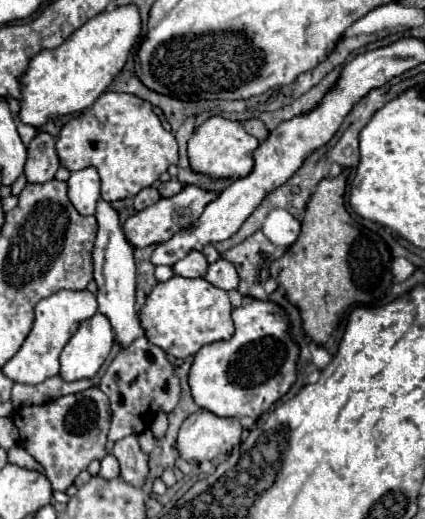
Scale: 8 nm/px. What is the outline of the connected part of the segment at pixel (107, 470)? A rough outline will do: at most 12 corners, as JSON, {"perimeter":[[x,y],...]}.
{"perimeter":[[106,454],[100,462],[100,478],[120,476],[118,460]]}

